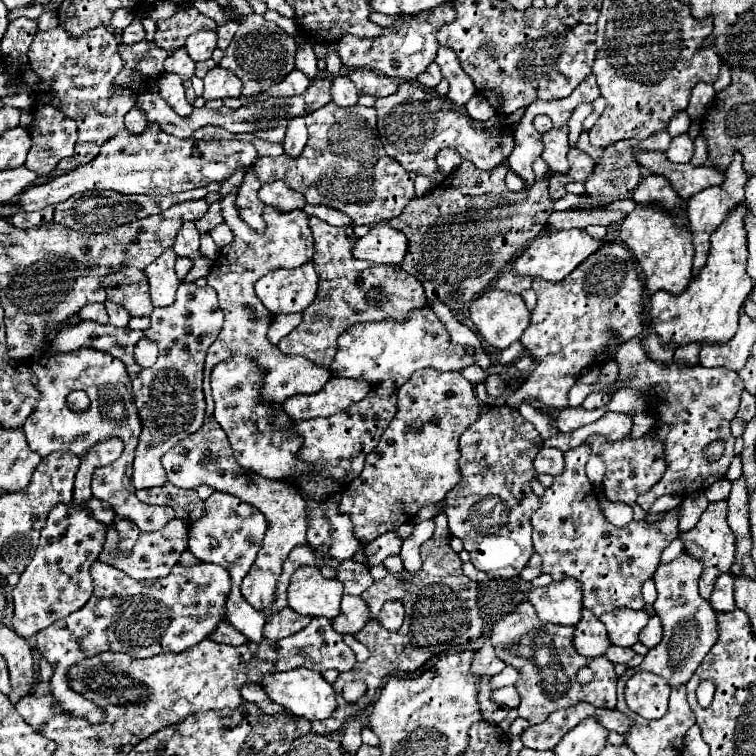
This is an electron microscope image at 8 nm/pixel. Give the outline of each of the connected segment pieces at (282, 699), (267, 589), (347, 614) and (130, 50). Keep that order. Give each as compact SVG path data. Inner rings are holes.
M304 667L264 677L262 685L266 687L266 693L272 701L284 705L292 713L298 713L298 717L306 717L310 721L328 719L336 709L336 691L332 689L332 685L320 673L304 669Z
M210 413L206 415L206 419L208 421L196 433L178 441L168 453L164 453L162 465L166 469L168 481L176 487L196 489L198 485L210 485L212 489L230 493L264 513L264 517L268 521L268 531L266 531L266 537L262 541L262 547L258 551L258 557L256 557L252 569L248 571L248 575L242 581L244 599L254 609L264 611L274 605L276 585L282 575L284 559L296 545L306 543L306 531L308 531L306 501L302 499L298 489L292 487L288 481L266 479L266 477L260 477L258 473L242 469L232 455L232 449L230 449L230 443L226 439L224 431L220 427L216 427L214 421L210 421Z
M344 595L342 597L342 613L340 617L336 617L336 621L332 621L332 627L338 633L358 633L370 619L370 609L366 605L366 601L362 597L350 597Z
M140 41L136 45L120 45L120 55L126 61L124 69L116 75L116 85L130 87L130 75L138 69L148 81L158 79L164 73L164 59L170 55L154 43Z

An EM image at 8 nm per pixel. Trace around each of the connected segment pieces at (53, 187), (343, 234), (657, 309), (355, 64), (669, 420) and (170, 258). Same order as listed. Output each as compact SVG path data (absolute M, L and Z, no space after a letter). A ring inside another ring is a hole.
M148 123L140 135L122 129L116 137L104 141L100 153L88 163L54 177L46 183L28 187L18 203L26 211L38 211L46 205L56 205L72 195L90 189L112 189L118 193L144 193L144 195L170 195L196 187L206 187L208 183L222 183L242 169L244 173L254 165L258 153L250 141L200 141L200 139L180 139L164 133L158 125Z
M310 217L310 229L314 235L314 267L320 277L318 295L314 303L302 313L302 323L280 339L278 349L284 355L302 355L314 361L318 367L330 367L338 343L336 339L358 323L396 319L406 321L412 311L426 305L426 293L416 277L406 273L400 265L372 265L370 261L356 259L352 249L358 241L354 227L334 227L318 217Z
M740 203L726 213L726 219L710 235L710 251L708 251L706 265L688 283L684 293L674 295L660 289L652 295L652 303L650 303L652 329L662 337L664 343L668 341L676 345L684 345L688 341L720 343L732 339L732 335L736 333L740 307L744 305L754 285L754 279L748 277L746 273L748 249L746 249L744 219L748 213L750 211L746 203Z
M442 5L414 17L396 19L394 25L384 27L384 37L376 37L376 41L344 37L344 41L338 41L336 51L346 69L370 69L388 77L410 81L416 79L416 75L422 73L432 59L436 59L436 49L440 47L436 41L436 29L448 21L452 21L452 5Z
M632 337L618 347L616 363L620 367L620 373L618 373L620 385L616 385L616 387L618 389L638 389L644 395L646 405L648 405L648 413L654 417L654 427L646 435L654 435L656 439L660 439L664 443L664 459L666 459L668 466L664 475L662 475L662 479L646 495L640 495L636 503L646 511L664 493L686 497L690 493L700 493L700 491L708 489L714 481L722 479L728 471L728 465L730 465L732 457L734 457L734 437L730 433L730 421L736 415L736 409L740 405L740 393L744 389L738 373L728 369L728 367L708 369L708 367L702 367L702 365L684 365L684 363L676 363L676 361L672 361L672 363L654 361L646 355L640 337ZM714 439L724 441L724 453L718 461L708 463L702 451Z
M168 247L144 271L150 283L150 297L154 307L166 307L172 305L174 301L174 293L180 283L180 279L174 273L174 261L176 261L176 253L172 247Z

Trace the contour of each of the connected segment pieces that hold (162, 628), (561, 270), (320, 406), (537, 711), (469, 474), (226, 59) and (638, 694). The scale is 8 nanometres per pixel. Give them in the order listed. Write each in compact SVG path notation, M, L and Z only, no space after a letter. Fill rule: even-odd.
M96 561L92 565L90 573L94 579L94 595L90 597L90 601L76 613L62 617L60 621L54 621L50 627L36 633L36 643L38 643L40 657L46 659L54 667L54 673L50 679L50 689L52 689L52 695L58 701L58 705L70 717L86 719L92 725L96 725L96 723L104 721L104 709L98 707L96 703L88 701L84 695L76 693L70 687L68 669L102 651L124 651L124 653L130 653L132 657L144 659L144 657L154 657L158 653L166 653L166 651L180 653L180 651L190 649L192 645L206 639L208 633L212 633L212 629L216 629L218 621L224 619L224 601L228 597L230 577L224 567L214 565L214 563L204 563L204 561L200 565L196 563L190 567L176 563L168 577L154 579L154 581L136 581L136 579L124 575L120 569L116 569L108 563L102 563L102 561Z
M564 229L564 231L556 231L556 233L546 233L542 237L536 237L530 247L514 261L512 269L516 271L516 275L520 277L540 277L546 279L550 283L558 283L562 281L568 273L574 271L574 267L578 267L590 253L594 253L598 247L602 245L602 241L592 239L586 231L580 229Z
M332 377L328 385L324 385L318 393L288 397L282 403L282 409L294 421L330 417L362 401L368 391L370 387L366 385L366 381L348 381L344 377Z
M530 601L520 603L512 613L504 615L492 627L492 645L496 645L496 653L502 661L520 669L522 677L516 683L520 693L520 707L518 715L528 719L532 725L544 721L548 713L556 709L564 709L568 705L576 705L580 701L588 701L596 707L614 709L616 707L616 681L618 675L614 673L614 665L606 657L582 657L574 649L574 627L562 625L548 625L542 623L532 607ZM588 665L594 671L594 681L582 685L576 681L578 667Z
M502 403L492 405L490 411L486 411L468 431L460 437L460 471L462 479L460 483L448 491L446 495L446 515L450 533L458 539L462 539L464 549L470 553L470 561L476 569L484 571L490 577L496 579L512 579L520 575L520 571L526 567L528 559L534 553L532 547L532 525L530 515L540 507L540 497L532 491L530 481L536 477L534 469L534 457L542 449L542 437L534 429L532 423L528 423L518 409Z
M254 13L252 17L240 21L240 29L224 51L220 65L224 69L234 71L236 77L244 83L242 97L252 97L280 83L294 69L294 51L294 37L284 33L276 23L270 23L262 15Z
M646 671L636 672L626 683L626 703L648 720L662 718L668 710L670 687L664 678Z

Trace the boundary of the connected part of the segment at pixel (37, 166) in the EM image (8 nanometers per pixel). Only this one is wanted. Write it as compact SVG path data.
M40 105L32 111L34 121L28 129L32 135L32 147L24 165L30 171L48 175L60 159L74 153L74 143L78 137L76 123L50 105Z

